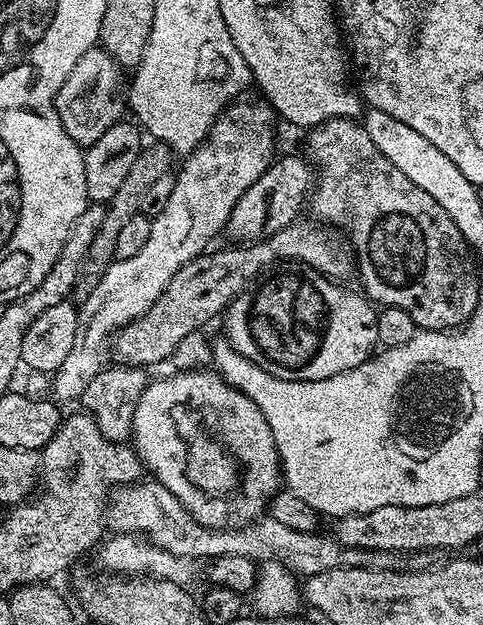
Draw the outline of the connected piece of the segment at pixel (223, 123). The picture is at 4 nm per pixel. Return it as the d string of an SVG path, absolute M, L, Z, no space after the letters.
M261 99L254 100L251 104L242 104L235 102L230 107L225 108L214 125L210 128L210 133L202 141L199 148L185 157L182 169L177 169L176 175L178 181L176 187L172 190L168 206L160 215L153 217L148 230L148 242L144 242L144 247L132 254L132 258L115 260L108 266L104 273L104 278L100 279L96 288L92 291L86 301L80 304L78 308L78 325L76 326L76 342L72 342L72 350L68 350L68 358L60 362L57 372L53 373L54 380L53 399L58 402L62 400L81 401L84 390L88 390L88 382L96 378L103 368L107 367L109 356L111 355L111 340L114 333L120 331L128 322L140 318L164 294L168 282L188 262L192 262L197 256L211 247L210 244L225 229L228 218L244 190L264 174L275 159L274 153L274 120L276 113L273 108Z

